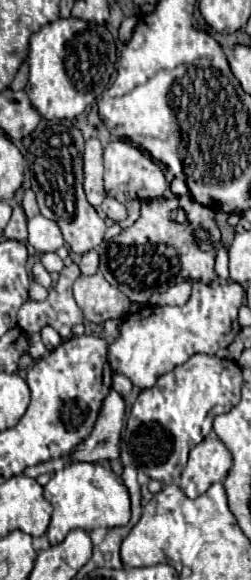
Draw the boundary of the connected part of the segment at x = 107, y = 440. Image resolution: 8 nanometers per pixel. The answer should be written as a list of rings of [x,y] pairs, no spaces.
[[[111,389],[109,395],[103,399],[103,405],[91,435],[83,439],[69,453],[69,463],[77,463],[77,461],[109,463],[117,459],[123,419],[125,419],[125,401],[117,391]]]

